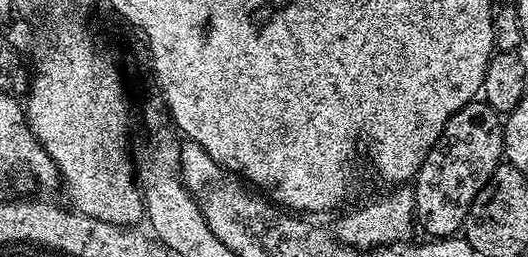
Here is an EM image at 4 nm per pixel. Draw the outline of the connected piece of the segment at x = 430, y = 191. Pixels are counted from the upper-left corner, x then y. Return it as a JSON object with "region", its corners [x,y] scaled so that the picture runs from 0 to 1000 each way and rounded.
{"region":[[[900,385],[883,405],[848,463],[833,541],[805,611],[795,665],[780,720],[784,759],[786,856],[809,903],[807,914],[828,930],[831,922],[862,918],[879,879],[886,821],[909,751],[909,732],[930,693],[932,665],[951,634],[956,607],[956,475],[953,451],[926,405]]]}

